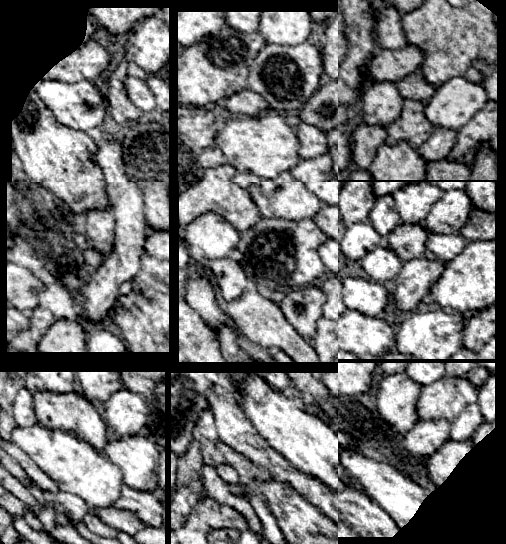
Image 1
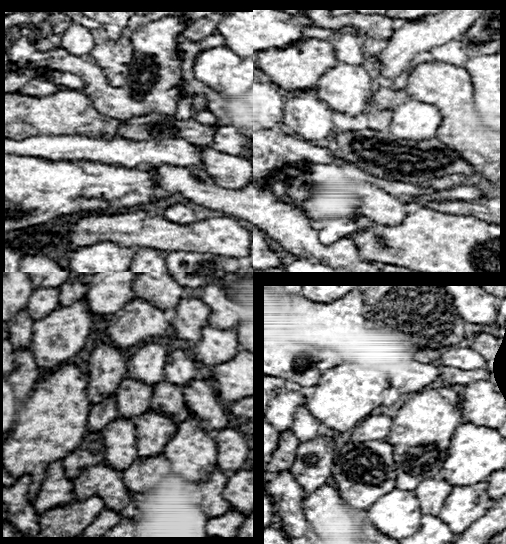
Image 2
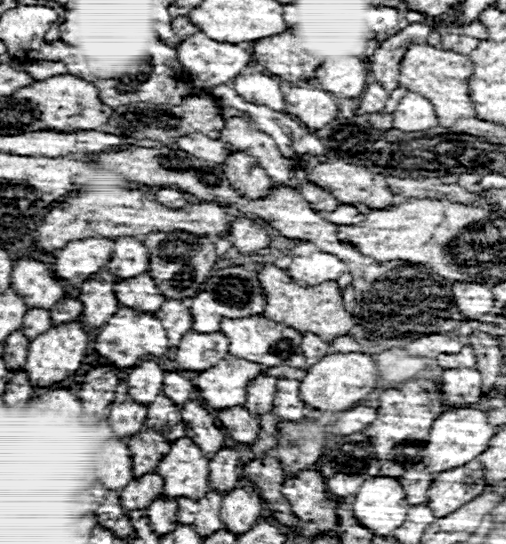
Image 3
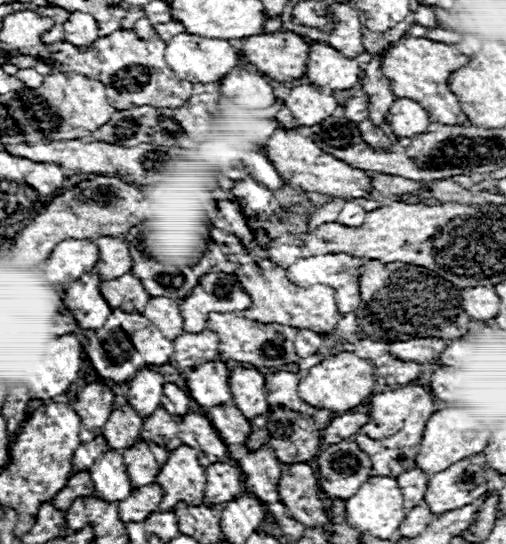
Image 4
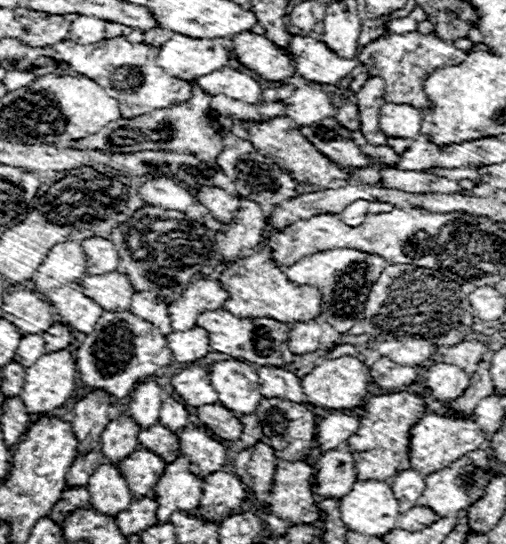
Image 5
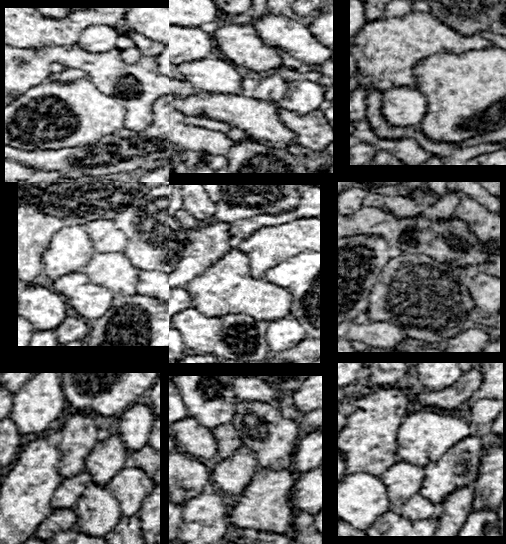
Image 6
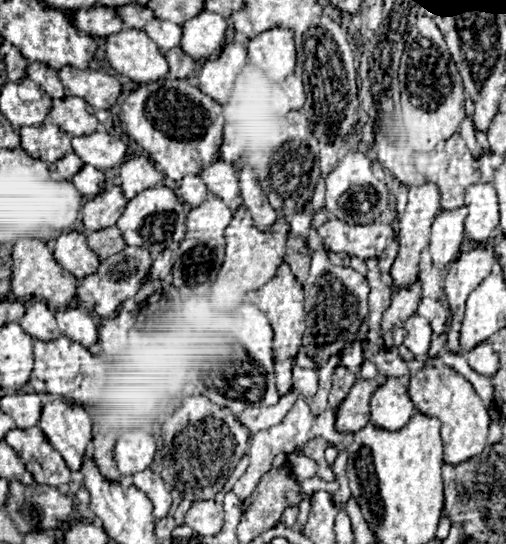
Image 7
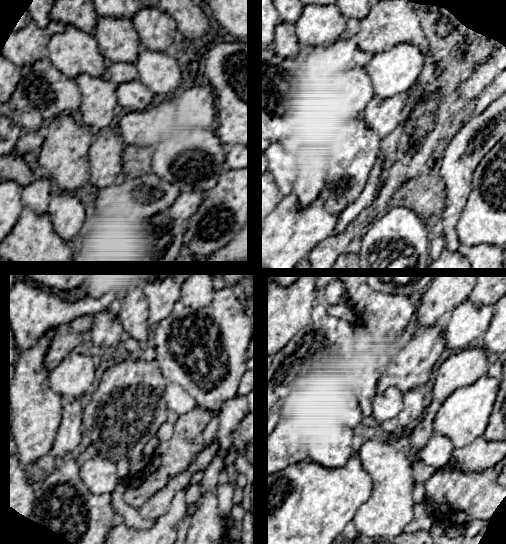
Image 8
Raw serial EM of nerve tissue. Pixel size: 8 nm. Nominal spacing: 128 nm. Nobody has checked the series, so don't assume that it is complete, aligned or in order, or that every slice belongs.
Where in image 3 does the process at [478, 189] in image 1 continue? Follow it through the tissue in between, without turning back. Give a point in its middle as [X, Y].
[106, 504]

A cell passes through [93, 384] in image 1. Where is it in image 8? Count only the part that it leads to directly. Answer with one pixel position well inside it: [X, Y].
[387, 404]

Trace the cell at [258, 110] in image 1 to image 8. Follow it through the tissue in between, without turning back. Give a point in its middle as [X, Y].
[66, 211]

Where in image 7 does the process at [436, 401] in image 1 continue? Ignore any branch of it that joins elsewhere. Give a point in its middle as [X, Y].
[178, 1]

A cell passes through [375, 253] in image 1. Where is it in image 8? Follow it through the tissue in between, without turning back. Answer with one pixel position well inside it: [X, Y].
[160, 73]

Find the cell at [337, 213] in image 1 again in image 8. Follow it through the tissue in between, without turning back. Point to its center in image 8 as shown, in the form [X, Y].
[237, 157]

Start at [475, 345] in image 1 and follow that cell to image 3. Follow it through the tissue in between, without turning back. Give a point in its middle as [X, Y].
[19, 390]

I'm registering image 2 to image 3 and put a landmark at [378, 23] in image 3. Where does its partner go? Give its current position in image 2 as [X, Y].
[371, 33]

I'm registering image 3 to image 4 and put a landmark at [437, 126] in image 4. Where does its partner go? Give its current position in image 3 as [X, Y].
[437, 126]

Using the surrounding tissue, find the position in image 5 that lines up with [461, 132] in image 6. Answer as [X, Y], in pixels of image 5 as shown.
[449, 149]

